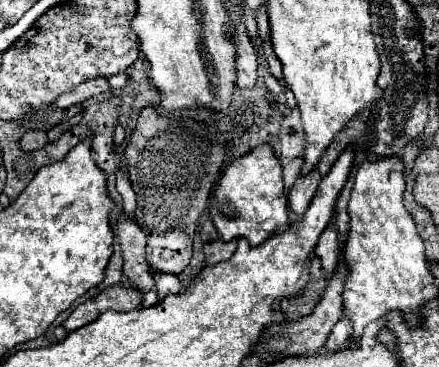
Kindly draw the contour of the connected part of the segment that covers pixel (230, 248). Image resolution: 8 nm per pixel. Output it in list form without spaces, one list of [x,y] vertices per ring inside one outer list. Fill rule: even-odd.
[[[216,239],[216,241],[208,241],[204,245],[204,255],[206,255],[206,263],[208,265],[216,265],[220,261],[226,261],[234,255],[238,247],[238,239],[232,239],[232,241],[222,241],[222,239]]]

